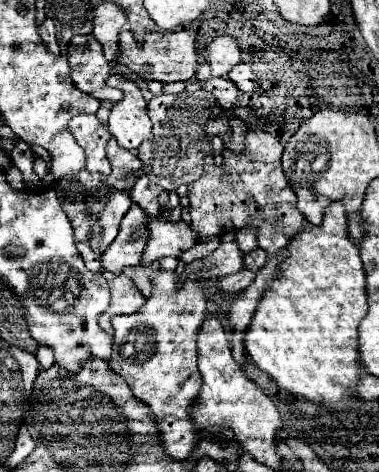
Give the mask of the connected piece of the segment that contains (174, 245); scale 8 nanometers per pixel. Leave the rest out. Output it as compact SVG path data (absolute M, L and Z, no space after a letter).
M151 219L149 243L143 251L141 265L151 265L161 257L181 257L181 253L191 249L197 241L197 231L193 231L185 221L171 223L165 219Z

